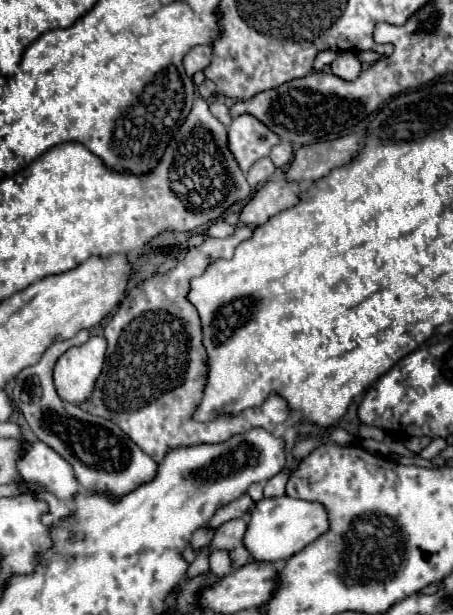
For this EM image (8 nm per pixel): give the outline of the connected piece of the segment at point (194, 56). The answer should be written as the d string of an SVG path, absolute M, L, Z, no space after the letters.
M209 44L191 48L187 52L187 56L183 58L183 66L189 76L193 76L197 70L205 70L209 66L209 62L211 62L211 46Z

